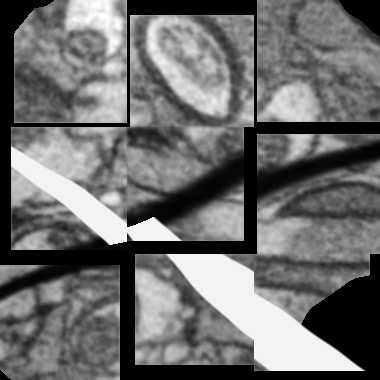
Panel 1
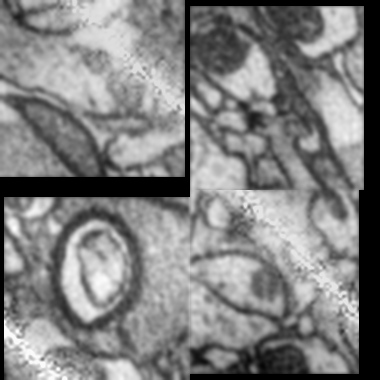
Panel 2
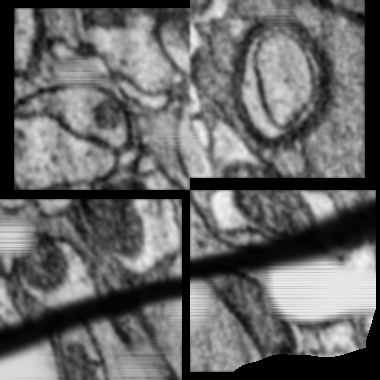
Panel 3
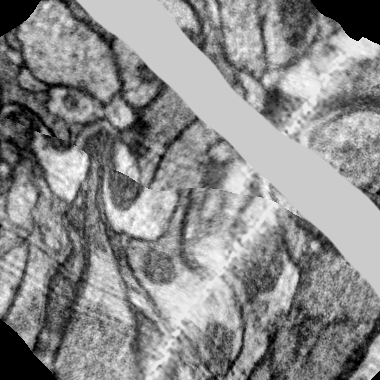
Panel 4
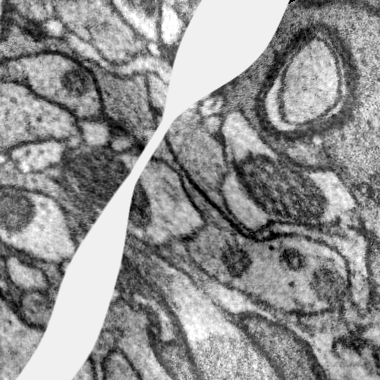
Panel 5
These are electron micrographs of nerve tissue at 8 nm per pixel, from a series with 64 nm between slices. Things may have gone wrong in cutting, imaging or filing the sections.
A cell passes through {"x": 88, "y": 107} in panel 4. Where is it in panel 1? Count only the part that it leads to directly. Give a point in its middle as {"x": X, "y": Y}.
{"x": 51, "y": 293}

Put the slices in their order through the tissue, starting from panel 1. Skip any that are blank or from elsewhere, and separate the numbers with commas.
1, 2, 3, 5, 4

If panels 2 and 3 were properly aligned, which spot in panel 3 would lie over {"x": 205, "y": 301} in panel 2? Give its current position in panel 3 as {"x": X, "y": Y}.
{"x": 49, "y": 136}

